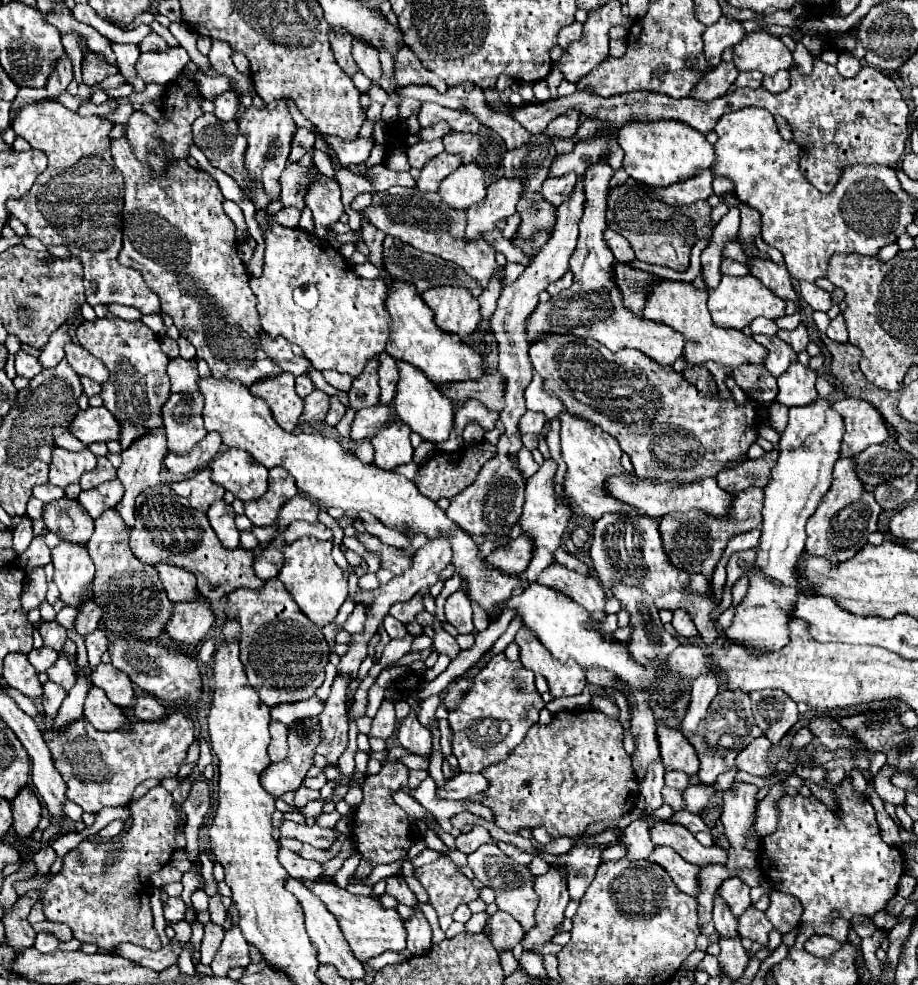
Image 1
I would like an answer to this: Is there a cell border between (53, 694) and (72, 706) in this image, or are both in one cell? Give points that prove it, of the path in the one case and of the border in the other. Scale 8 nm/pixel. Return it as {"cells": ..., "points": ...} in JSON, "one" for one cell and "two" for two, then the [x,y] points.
{"cells":"two","points":[[54,718],[56,718],[56,716],[58,715],[58,712],[62,707],[62,702],[64,702],[64,700],[66,699],[67,691]]}

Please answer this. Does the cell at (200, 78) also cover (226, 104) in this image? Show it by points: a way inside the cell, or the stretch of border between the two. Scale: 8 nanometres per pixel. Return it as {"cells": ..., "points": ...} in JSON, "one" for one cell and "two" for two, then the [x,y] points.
{"cells":"two","points":[[212,102],[212,100],[214,100],[216,96],[220,96],[220,94],[224,94],[224,92],[228,92],[228,90],[230,90]]}

